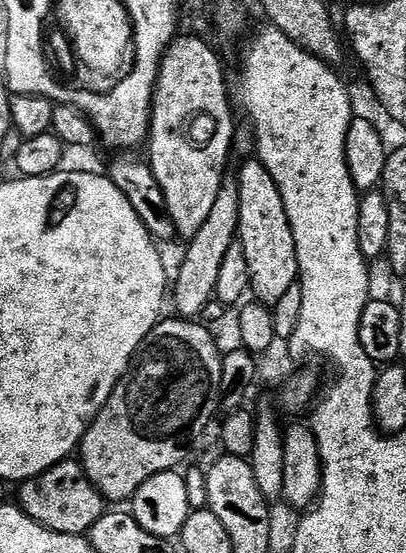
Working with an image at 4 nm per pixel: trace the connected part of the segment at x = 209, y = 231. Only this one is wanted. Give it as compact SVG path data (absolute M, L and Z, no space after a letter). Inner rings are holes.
M225 179L221 182L221 189L215 199L215 205L211 207L211 215L207 215L207 220L203 222L203 227L193 237L188 238L186 258L183 265L179 268L179 275L171 281L171 305L177 308L176 316L181 319L197 319L202 316L204 308L214 300L215 283L219 281L219 267L223 267L223 255L238 240L237 224L239 223L239 191L237 182L233 179Z

